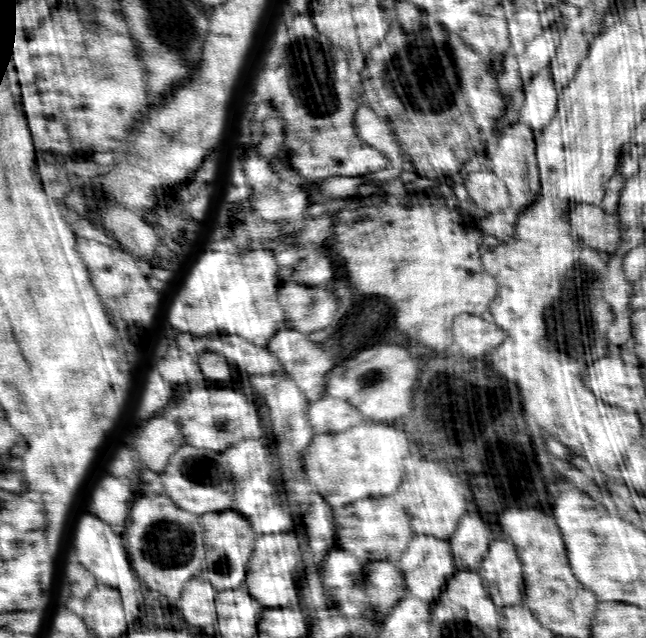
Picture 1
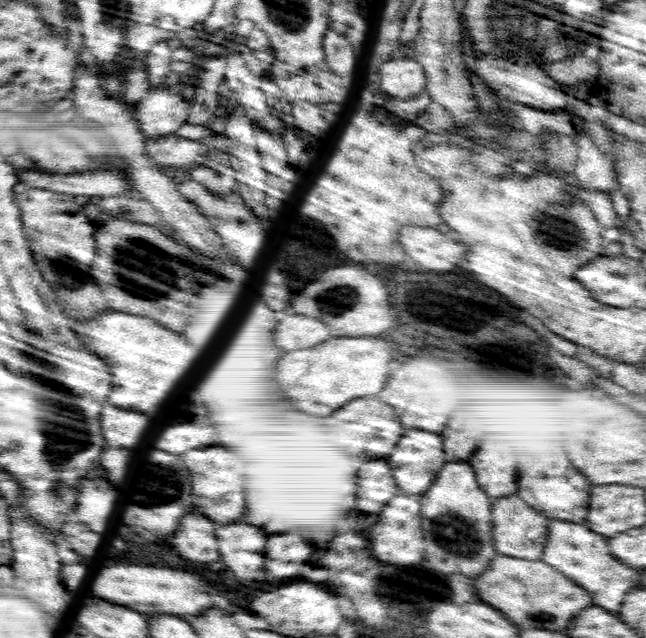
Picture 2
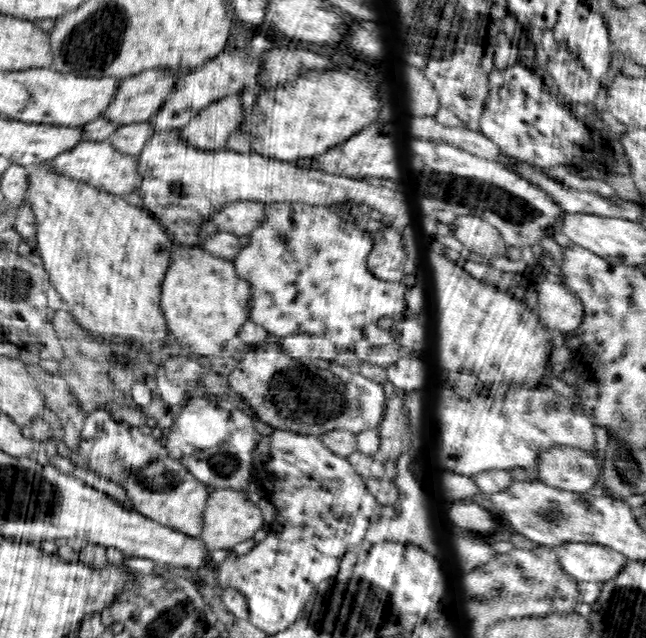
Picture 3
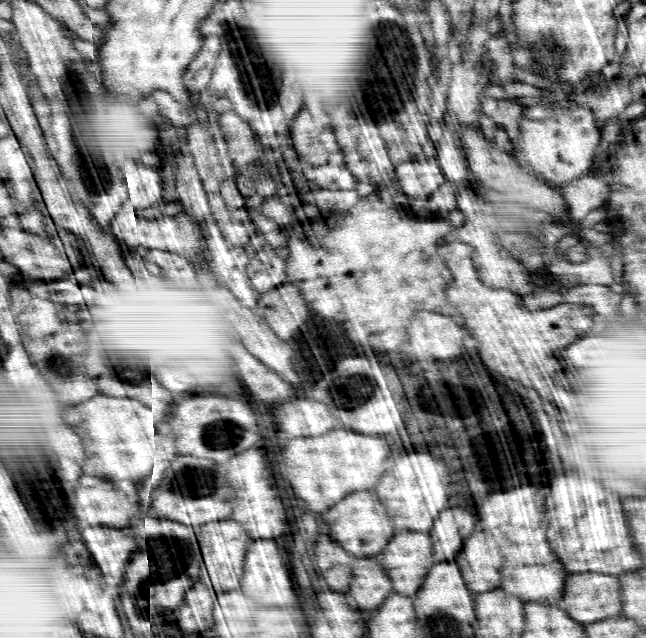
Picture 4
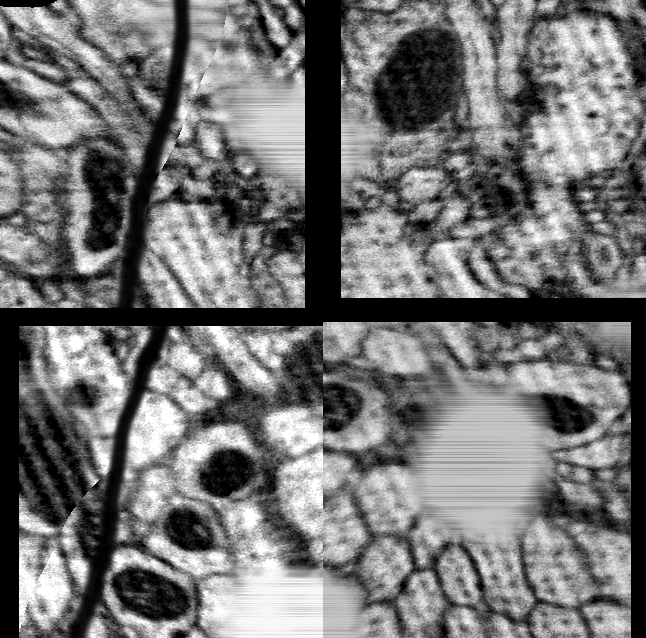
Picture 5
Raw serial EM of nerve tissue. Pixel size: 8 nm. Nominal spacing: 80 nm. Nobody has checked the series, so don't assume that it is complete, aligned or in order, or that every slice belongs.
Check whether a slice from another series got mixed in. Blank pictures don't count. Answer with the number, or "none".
3

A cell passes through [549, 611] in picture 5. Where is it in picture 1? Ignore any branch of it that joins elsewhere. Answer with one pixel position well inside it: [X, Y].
[617, 626]

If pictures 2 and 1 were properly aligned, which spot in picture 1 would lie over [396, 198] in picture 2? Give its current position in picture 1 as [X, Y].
[459, 289]

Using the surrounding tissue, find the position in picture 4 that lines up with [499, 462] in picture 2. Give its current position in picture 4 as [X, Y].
[487, 557]

